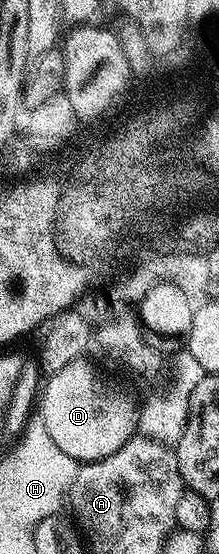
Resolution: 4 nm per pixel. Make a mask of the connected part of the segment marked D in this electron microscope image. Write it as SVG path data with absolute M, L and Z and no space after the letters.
M86 358L74 359L44 382L39 420L67 458L77 463L111 456L134 436L139 405L123 389L101 377Z

